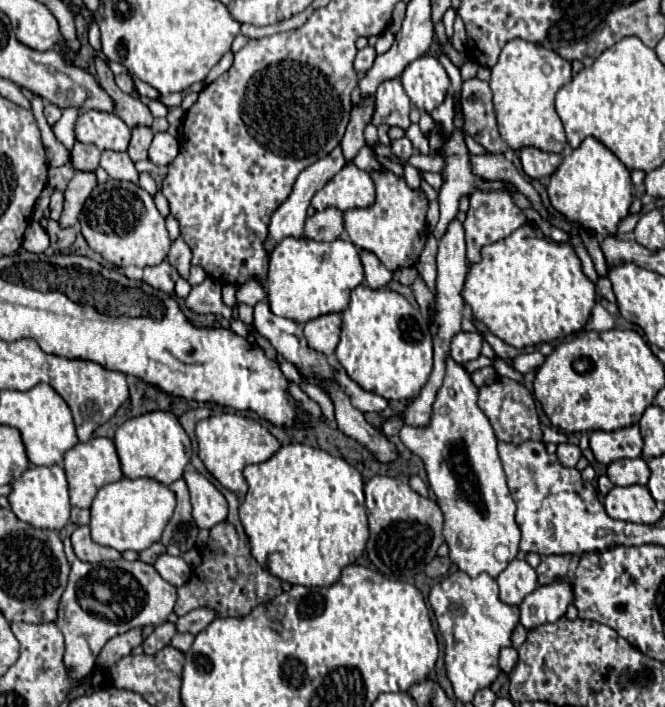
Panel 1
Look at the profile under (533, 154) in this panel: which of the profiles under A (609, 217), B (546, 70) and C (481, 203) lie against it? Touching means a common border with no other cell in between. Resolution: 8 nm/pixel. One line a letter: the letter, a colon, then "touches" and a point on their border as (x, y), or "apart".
A: touches (556, 168)
B: touches (541, 149)
C: apart

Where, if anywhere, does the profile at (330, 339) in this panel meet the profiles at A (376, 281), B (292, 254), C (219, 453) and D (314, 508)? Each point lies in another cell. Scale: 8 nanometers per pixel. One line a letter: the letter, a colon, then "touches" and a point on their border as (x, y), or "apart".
A: apart
B: touches (321, 315)
C: apart
D: apart

